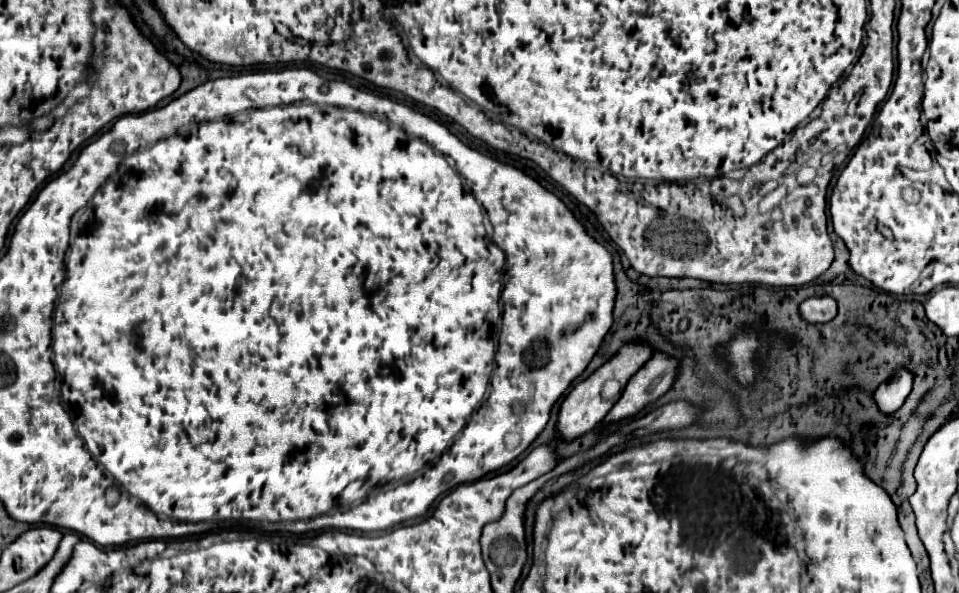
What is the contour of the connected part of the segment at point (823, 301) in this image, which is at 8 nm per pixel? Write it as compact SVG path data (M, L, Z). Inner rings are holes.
M812 297L800 305L800 313L810 323L824 323L836 315L836 307L834 297Z

